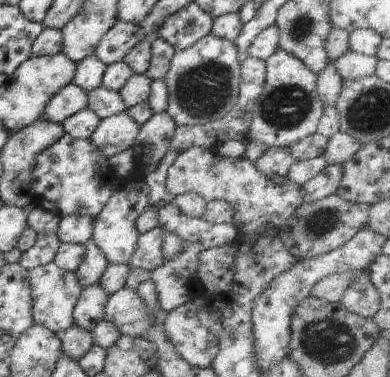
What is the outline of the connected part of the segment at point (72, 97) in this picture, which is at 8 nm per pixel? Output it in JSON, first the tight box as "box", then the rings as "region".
{"box":[41,83,88,123],"region":[[[72,83],[63,87],[46,105],[41,119],[62,123],[71,115],[82,111],[88,105],[88,91],[80,89],[78,85]]]}

